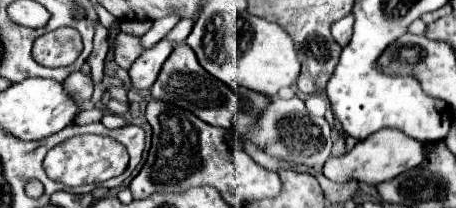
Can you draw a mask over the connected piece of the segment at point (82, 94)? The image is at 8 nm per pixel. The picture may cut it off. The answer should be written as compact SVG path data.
M73 71L65 79L65 83L67 83L67 87L71 87L71 91L75 91L75 95L79 95L79 99L83 99L83 101L91 99L91 93L93 93L91 75L87 75L83 71Z

